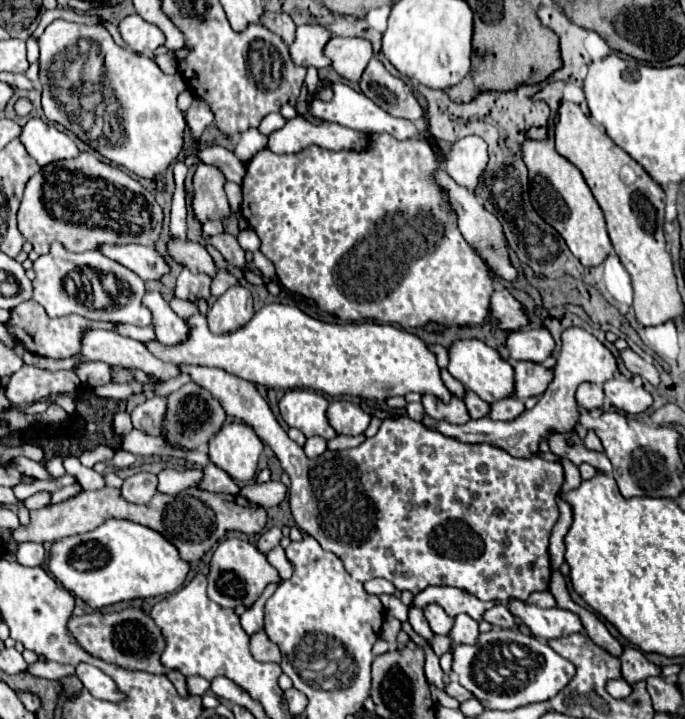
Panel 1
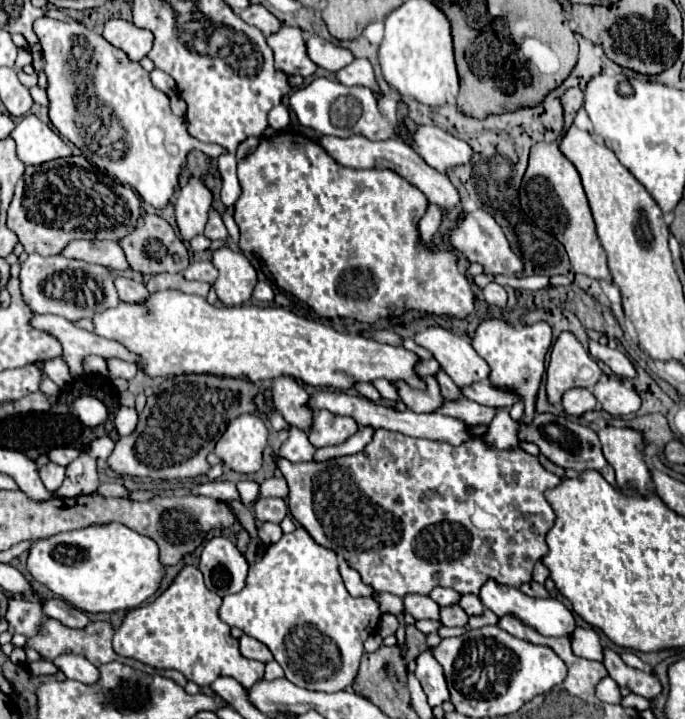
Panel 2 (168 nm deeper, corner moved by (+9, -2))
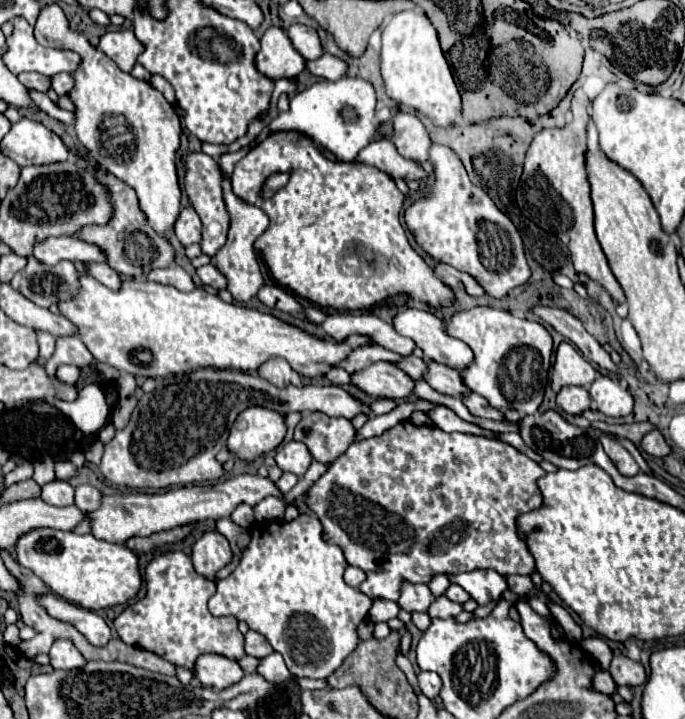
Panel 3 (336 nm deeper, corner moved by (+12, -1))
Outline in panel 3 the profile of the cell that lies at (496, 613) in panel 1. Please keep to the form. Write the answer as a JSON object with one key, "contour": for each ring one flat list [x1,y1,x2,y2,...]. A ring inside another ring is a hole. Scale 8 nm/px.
{"contour":[[450,585,448,589,446,589,446,593,444,593,450,601,456,601,456,603,466,603,468,599,470,599,470,595,460,587,460,585]]}

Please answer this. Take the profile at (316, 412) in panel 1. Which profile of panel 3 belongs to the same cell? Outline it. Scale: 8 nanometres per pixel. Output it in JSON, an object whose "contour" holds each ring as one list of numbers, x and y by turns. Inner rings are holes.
{"contour":[[272,357,260,365,258,375,272,381,274,385,302,385,302,377,290,369,290,365,282,357]]}

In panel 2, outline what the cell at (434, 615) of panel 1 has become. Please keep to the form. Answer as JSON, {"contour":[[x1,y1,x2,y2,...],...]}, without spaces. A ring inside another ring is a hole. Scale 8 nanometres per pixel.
{"contour":[[411,594,405,600,405,612,409,612,415,620,439,620,439,606,429,596]]}

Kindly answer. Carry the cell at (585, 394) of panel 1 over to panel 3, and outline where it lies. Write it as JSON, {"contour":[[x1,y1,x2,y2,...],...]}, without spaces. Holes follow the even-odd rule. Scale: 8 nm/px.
{"contour":[[564,387,558,397,556,403,570,415,580,415,586,409,590,409,590,397,588,391,584,387]]}

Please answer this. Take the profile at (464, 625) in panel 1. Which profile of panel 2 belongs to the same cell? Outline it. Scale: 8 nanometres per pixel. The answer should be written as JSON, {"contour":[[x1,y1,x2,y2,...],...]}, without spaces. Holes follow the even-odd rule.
{"contour":[[461,606,441,608,441,624,443,626,467,626,467,614]]}

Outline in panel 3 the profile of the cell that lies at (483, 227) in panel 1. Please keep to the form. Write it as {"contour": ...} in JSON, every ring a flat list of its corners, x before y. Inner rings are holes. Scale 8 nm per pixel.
{"contour":[[388,139,372,141,370,145,366,145,358,153,356,161,366,163,366,165,372,165,372,167,388,173,390,177,416,179,416,181,426,177,426,173,414,161,408,161,408,159,400,157,400,153,396,153,396,147]]}

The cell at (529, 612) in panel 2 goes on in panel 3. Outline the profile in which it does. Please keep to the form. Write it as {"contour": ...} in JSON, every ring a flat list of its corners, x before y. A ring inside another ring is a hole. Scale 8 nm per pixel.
{"contour":[[474,569,474,571,448,575,448,577,452,583,466,589,478,605,488,605,492,599,498,601,502,593,508,589,506,579,494,569]]}

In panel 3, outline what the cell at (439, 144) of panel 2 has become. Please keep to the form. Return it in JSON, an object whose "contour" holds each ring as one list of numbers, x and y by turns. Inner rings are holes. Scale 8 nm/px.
{"contour":[[396,113,394,115,394,135,392,143,396,145,398,153,412,161,428,161,428,149,432,145,428,131,420,123,416,115,410,113]]}

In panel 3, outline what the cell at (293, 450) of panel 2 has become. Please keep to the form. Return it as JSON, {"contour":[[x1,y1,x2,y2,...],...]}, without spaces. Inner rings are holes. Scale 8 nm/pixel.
{"contour":[[290,441,286,443,282,449,278,449,276,453,276,465,282,469,282,471,290,471,290,473,296,473,298,477,302,477,310,463,312,463,312,455,308,453,308,449,304,449,304,445,300,445,298,441]]}

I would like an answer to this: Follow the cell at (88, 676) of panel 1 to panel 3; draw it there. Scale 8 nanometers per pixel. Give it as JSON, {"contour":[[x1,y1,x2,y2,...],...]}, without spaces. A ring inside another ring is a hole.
{"contour":[[68,639,54,641,48,655,50,655,50,665,54,669,80,669,80,665,86,663,82,653]]}

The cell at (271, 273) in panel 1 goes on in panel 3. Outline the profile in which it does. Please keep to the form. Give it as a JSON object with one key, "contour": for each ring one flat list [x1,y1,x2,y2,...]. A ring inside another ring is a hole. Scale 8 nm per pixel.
{"contour":[[342,77,338,81,318,81,312,87,296,93,290,99,288,111,280,111,278,117,272,119,262,129,262,133,256,137,251,145,243,147,234,153,220,155,218,164,222,174,226,178,230,178,235,164,274,131,298,131,298,133,304,133,310,139,314,139,318,145,322,145,324,149,334,153,338,161,354,161,356,155,360,153,360,149,364,149,372,141,372,137,376,133,378,125,374,121,374,107,376,107,376,95,374,95,374,87,368,81,350,79,350,77],[344,109,350,109,354,113,354,117,352,119,344,119,342,117]]}

